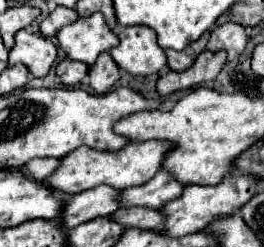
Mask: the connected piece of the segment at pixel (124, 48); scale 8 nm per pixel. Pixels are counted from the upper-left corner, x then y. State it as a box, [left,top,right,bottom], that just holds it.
[110,26,166,76]

